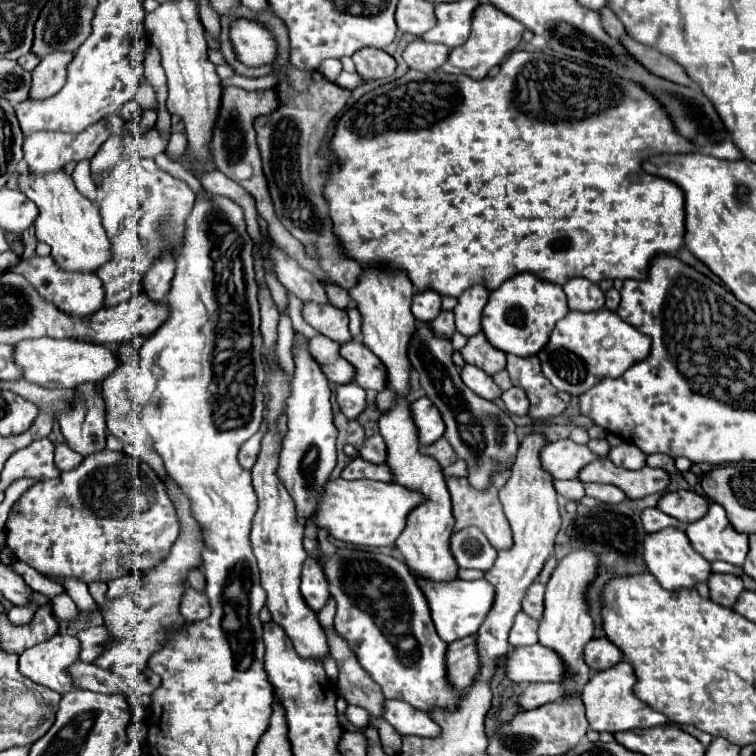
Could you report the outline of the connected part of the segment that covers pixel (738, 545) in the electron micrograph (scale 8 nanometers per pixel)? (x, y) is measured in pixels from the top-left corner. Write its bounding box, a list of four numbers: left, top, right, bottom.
[685,504,749,564]

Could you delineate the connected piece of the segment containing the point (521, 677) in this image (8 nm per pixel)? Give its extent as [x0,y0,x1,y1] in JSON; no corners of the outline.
[505,646,565,684]

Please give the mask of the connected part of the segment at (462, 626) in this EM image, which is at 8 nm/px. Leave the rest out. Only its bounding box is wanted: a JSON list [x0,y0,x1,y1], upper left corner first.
[415,574,495,644]

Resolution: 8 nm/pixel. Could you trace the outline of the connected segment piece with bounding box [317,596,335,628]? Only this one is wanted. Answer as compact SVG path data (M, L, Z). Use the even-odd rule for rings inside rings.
M329 596L325 610L323 610L323 612L319 612L319 614L317 614L317 618L319 618L321 626L325 626L325 628L333 624L333 618L335 618L335 598L333 598L333 596Z

